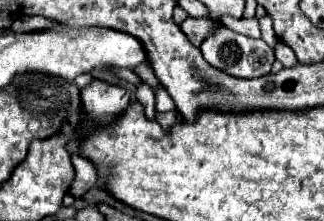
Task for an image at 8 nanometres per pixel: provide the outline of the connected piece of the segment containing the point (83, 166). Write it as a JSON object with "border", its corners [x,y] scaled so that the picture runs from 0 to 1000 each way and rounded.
{"border":[[[241,688],[222,697],[222,733],[228,733],[228,760],[235,760],[235,805],[228,805],[228,842],[216,842],[216,869],[235,896],[247,896],[278,851],[296,842],[296,824],[302,824],[302,751],[290,733],[278,733],[272,715],[259,715],[253,697],[241,697]]]}

